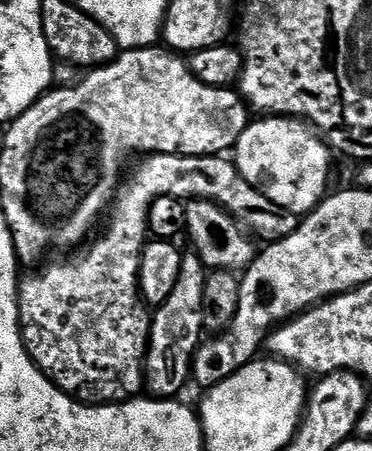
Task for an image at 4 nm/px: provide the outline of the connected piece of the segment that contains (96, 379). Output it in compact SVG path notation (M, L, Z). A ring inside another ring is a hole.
M150 155L139 162L132 176L121 182L107 212L104 232L102 227L91 240L92 248L85 255L73 254L61 258L64 259L61 263L49 262L33 270L36 271L33 275L19 280L20 336L29 357L55 387L81 403L124 403L127 399L137 398L144 387L144 359L148 356L152 320L140 293L140 256L146 246L150 205L155 199L205 199L217 203L253 240L264 245L290 237L298 222L291 211L274 205L270 197L251 187L231 158L220 155Z

